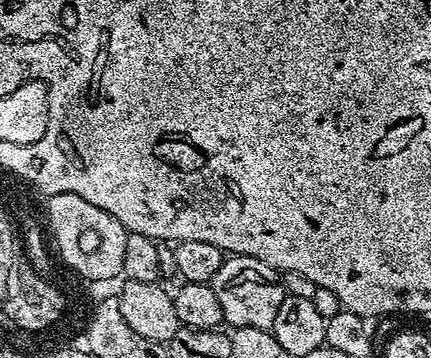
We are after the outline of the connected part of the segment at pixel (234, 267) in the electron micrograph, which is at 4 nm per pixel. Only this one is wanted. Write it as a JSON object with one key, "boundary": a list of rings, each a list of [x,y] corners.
{"boundary":[[[235,254],[215,272],[212,283],[219,308],[223,308],[224,325],[229,328],[259,328],[272,331],[279,304],[285,299],[285,286],[281,274],[251,256]]]}

